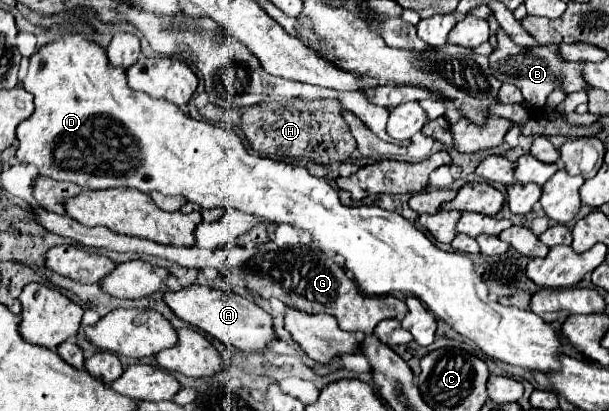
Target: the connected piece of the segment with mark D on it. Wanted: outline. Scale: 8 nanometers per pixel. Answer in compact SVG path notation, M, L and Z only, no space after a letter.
M68 34L62 40L48 44L34 56L30 56L24 76L24 88L34 96L34 114L16 130L16 138L20 142L16 158L22 164L36 166L40 176L74 182L82 186L82 190L106 190L116 186L136 188L144 194L158 190L164 196L184 196L186 200L200 204L202 208L232 206L246 214L264 218L272 224L296 226L312 234L314 248L342 256L346 270L358 282L362 292L370 296L404 292L420 298L420 302L436 318L448 322L458 334L472 340L486 356L504 364L542 374L558 372L562 368L562 344L554 328L530 310L492 302L488 298L486 284L474 272L472 260L466 254L440 250L432 244L430 238L426 238L424 232L416 230L406 218L396 212L388 212L378 206L346 208L340 204L336 190L324 178L310 176L306 168L250 154L234 132L222 126L194 120L166 100L130 90L126 84L126 70L112 68L108 64L106 52L98 44L90 44L84 36Z

